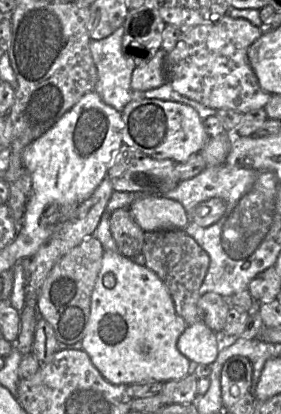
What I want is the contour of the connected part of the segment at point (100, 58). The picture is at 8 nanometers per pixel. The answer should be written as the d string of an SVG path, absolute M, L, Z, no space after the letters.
M124 26L104 39L90 41L90 51L98 71L95 91L101 100L119 112L132 100L131 76L136 65L122 52Z

